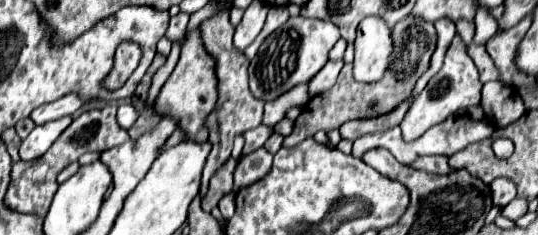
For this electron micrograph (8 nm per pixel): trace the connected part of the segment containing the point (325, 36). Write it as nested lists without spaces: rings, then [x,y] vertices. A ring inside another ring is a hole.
[[[303,16],[289,18],[271,32],[259,46],[249,64],[249,88],[257,100],[275,100],[297,84],[309,82],[329,60],[329,50],[339,40],[339,28],[325,20],[307,20]]]

